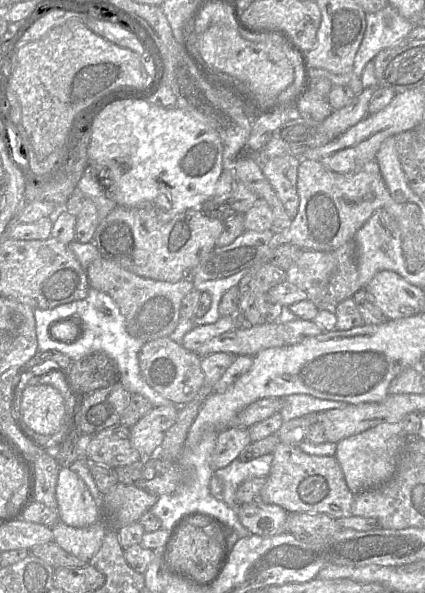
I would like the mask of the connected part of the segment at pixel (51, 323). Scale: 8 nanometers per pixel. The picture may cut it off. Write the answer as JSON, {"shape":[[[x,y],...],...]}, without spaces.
{"shape":[[[90,288],[83,300],[53,309],[34,309],[34,318],[38,351],[58,351],[73,362],[93,352],[103,352],[116,363],[119,382],[129,393],[141,395],[152,404],[153,408],[174,405],[144,381],[138,355],[145,343],[129,335],[117,303],[108,294]]]}

